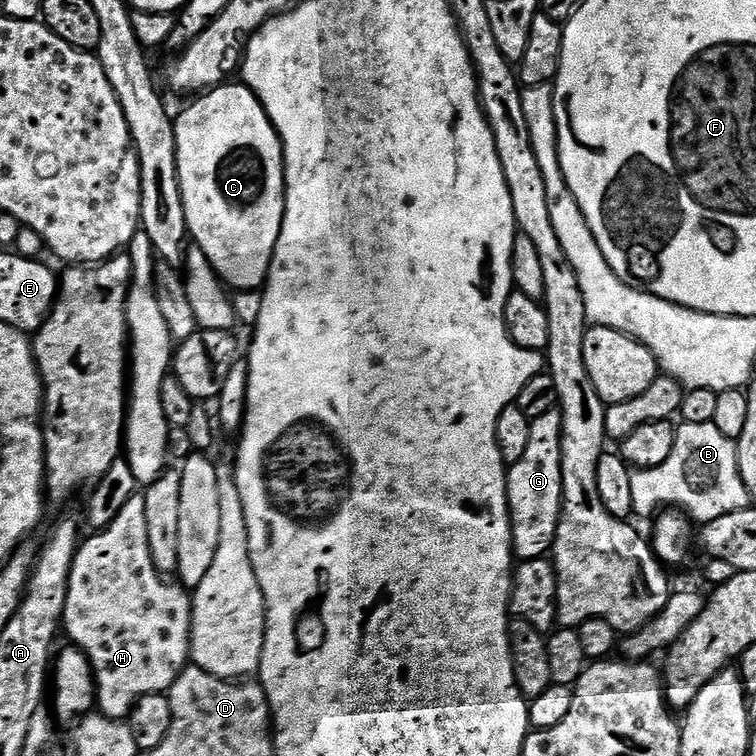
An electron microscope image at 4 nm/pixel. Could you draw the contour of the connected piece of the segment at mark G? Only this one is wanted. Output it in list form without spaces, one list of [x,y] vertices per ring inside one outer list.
[[[556,410],[542,414],[537,420],[532,421],[526,454],[511,461],[508,468],[508,513],[512,519],[512,546],[517,561],[547,557],[556,543],[560,512],[564,508],[563,437],[563,415]]]

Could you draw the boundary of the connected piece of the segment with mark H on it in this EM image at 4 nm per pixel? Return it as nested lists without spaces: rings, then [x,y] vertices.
[[[143,495],[132,496],[130,502],[126,502],[126,506],[122,506],[122,510],[118,510],[118,518],[114,518],[114,522],[110,522],[110,526],[93,531],[91,535],[89,540],[87,537],[81,543],[74,558],[74,566],[70,570],[62,628],[65,633],[68,631],[68,636],[72,639],[69,641],[84,653],[88,665],[92,668],[92,679],[96,682],[95,703],[98,705],[99,714],[112,720],[127,721],[128,715],[132,713],[132,708],[142,697],[159,692],[167,693],[168,689],[174,686],[178,674],[182,674],[182,670],[189,667],[192,651],[192,597],[189,589],[175,579],[159,572],[151,560],[149,539],[146,534],[146,502]]]

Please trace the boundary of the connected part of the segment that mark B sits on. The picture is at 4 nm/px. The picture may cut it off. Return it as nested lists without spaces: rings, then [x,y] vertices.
[[[681,423],[676,430],[674,450],[662,466],[632,472],[630,490],[634,493],[633,513],[655,517],[661,510],[675,506],[698,522],[722,518],[722,514],[749,507],[750,497],[744,475],[740,473],[740,449],[737,441],[726,438],[714,423]]]

